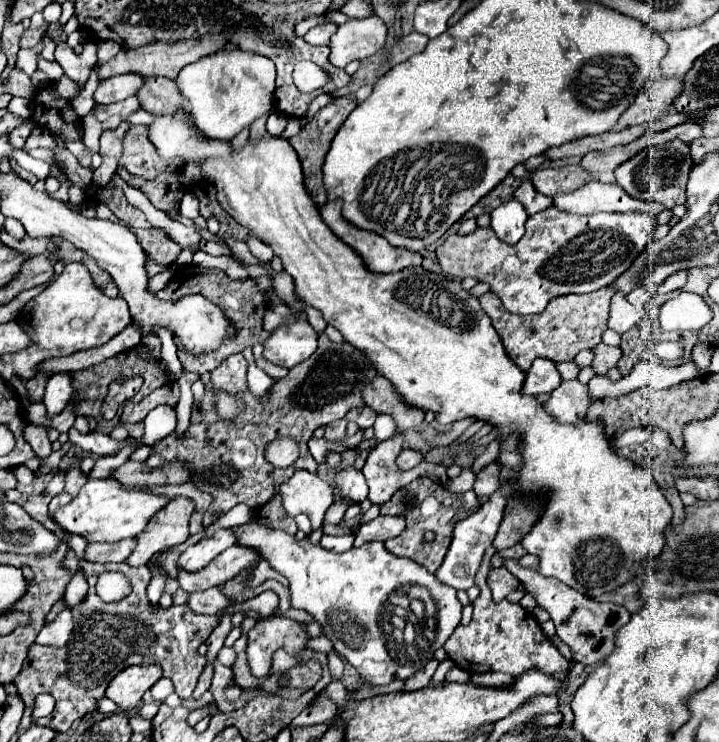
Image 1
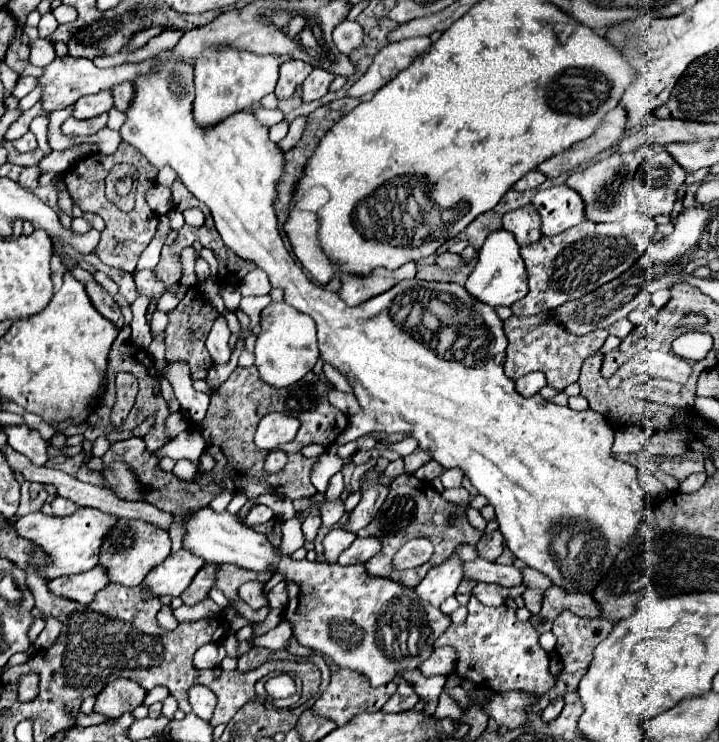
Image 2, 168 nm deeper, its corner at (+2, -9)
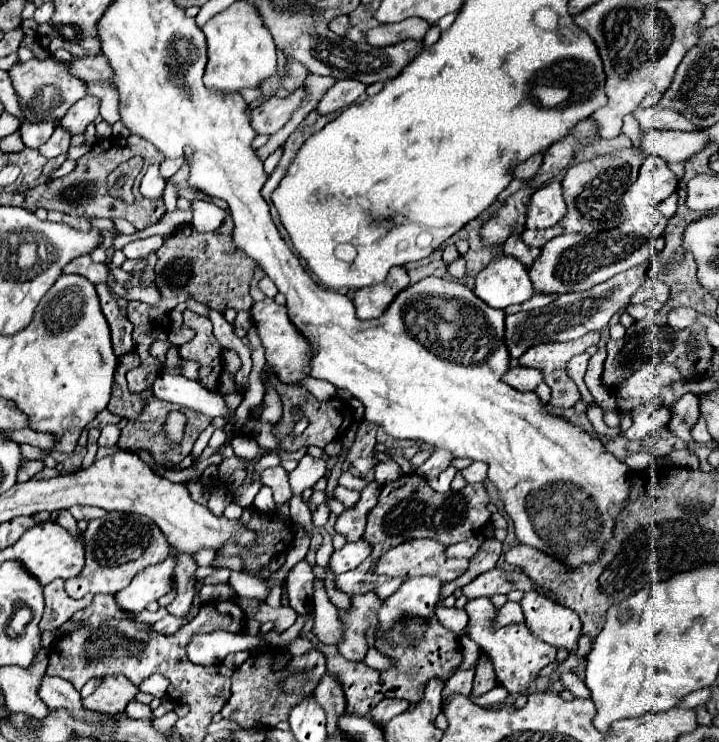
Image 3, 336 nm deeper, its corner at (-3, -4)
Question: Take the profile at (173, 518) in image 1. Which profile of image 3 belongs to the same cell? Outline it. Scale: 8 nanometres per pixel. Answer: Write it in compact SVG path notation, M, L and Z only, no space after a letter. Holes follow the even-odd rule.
M106 513L100 519L92 519L84 531L84 567L76 579L68 579L64 589L72 599L82 599L86 593L118 593L128 587L132 577L148 565L156 565L170 555L170 545L164 533L152 523L152 519L128 513Z

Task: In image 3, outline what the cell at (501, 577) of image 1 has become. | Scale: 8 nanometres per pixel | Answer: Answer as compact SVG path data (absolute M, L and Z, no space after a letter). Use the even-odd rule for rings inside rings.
M494 567L482 575L478 575L474 581L470 581L468 585L464 585L464 595L468 599L476 599L476 597L490 597L494 593L502 593L506 595L512 589L520 589L520 591L532 591L534 585L532 581L520 571L504 571L500 567Z

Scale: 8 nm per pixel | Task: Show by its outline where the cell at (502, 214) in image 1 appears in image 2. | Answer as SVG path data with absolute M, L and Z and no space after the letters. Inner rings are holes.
M499 228L487 236L487 240L479 250L477 266L467 278L465 288L471 296L475 296L477 300L489 306L499 306L499 304L511 306L513 302L517 302L521 296L527 294L525 264L523 264L523 258L519 256L519 244L515 244L515 236L511 236L511 232L507 232L505 228Z

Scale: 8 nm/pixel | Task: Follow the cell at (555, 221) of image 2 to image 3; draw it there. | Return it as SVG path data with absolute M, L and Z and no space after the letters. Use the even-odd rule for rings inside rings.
M560 181L540 187L528 205L528 229L548 229L564 219L566 205Z

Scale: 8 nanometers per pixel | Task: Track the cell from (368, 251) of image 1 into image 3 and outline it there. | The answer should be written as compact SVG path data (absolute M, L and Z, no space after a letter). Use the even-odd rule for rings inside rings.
M392 267L384 283L374 285L374 287L364 287L354 293L352 301L356 305L356 317L378 319L388 309L388 303L392 303L392 299L396 299L396 295L404 291L404 287L408 285L410 285L410 279L408 279L406 269Z

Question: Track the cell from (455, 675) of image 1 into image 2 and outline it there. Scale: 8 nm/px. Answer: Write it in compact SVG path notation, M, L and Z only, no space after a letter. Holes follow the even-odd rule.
M443 688L441 696L439 696L437 710L435 710L435 718L453 718L453 720L459 720L461 716L463 716L463 708L451 698L447 688Z

